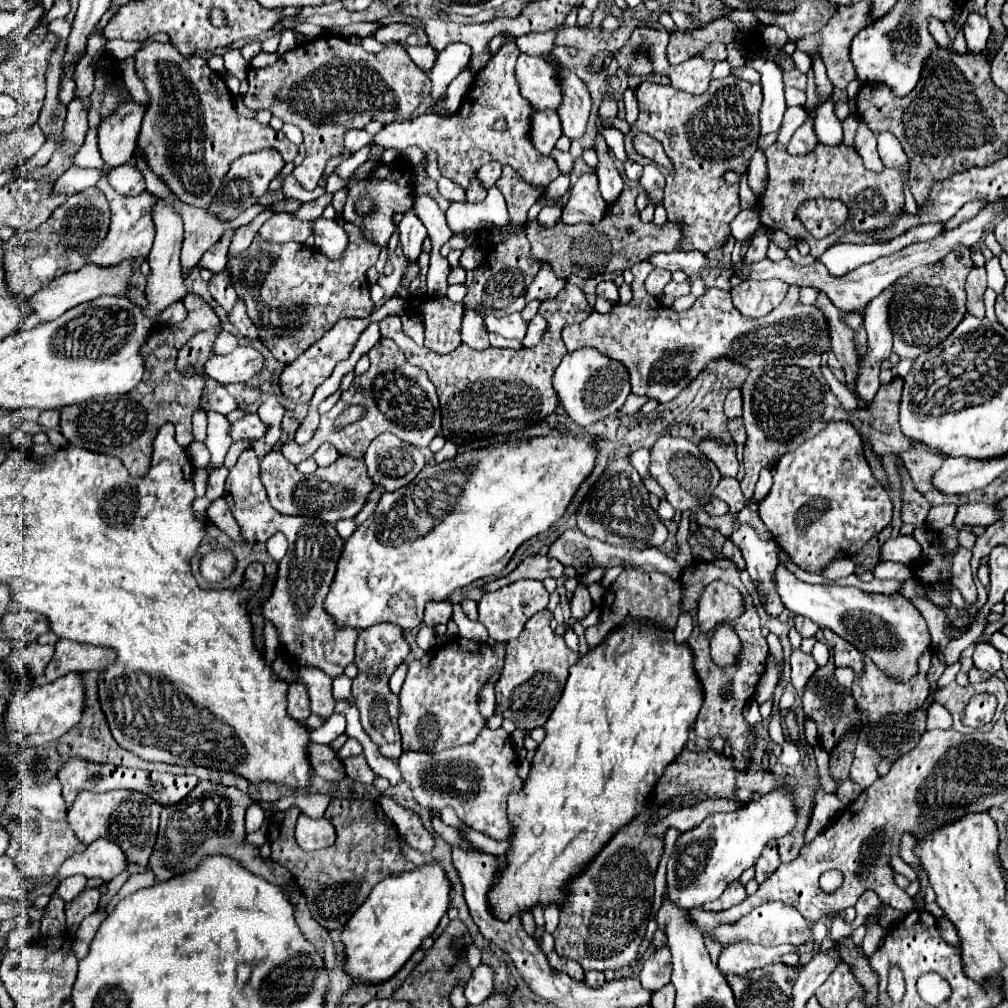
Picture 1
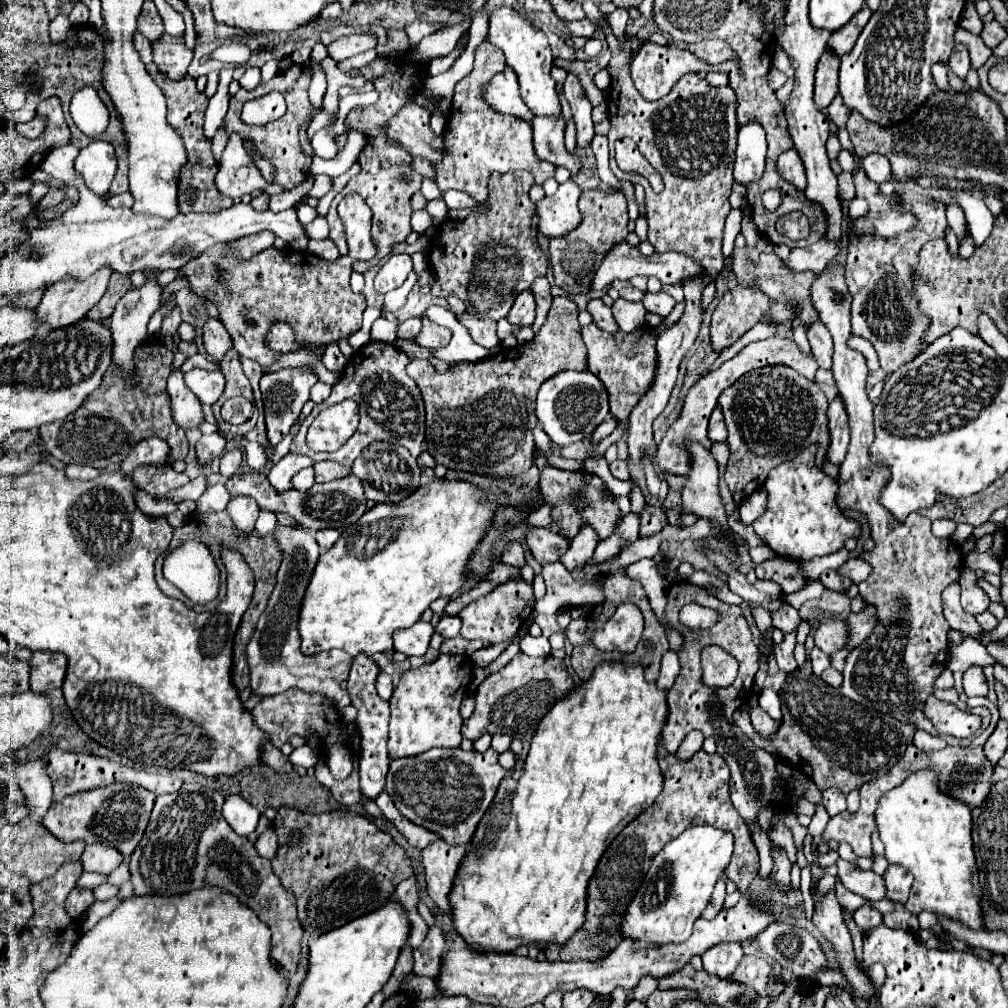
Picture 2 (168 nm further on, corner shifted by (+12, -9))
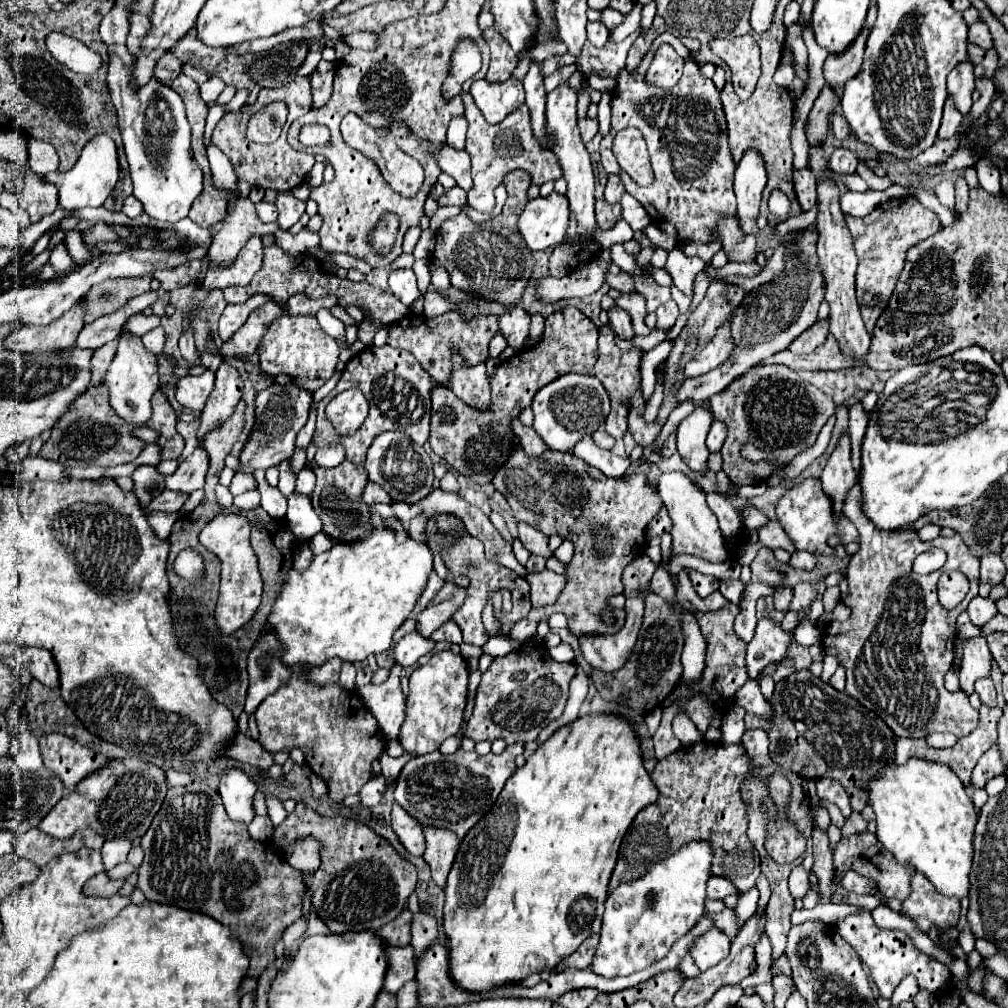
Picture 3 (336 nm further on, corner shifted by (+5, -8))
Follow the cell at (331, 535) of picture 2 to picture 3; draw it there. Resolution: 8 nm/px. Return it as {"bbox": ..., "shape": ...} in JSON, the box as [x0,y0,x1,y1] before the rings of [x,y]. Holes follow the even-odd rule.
{"bbox":[309,532,333,556],"shape":[[[323,532],[315,534],[311,540],[309,540],[309,546],[311,546],[311,552],[317,556],[317,554],[323,554],[325,550],[329,550],[333,546],[331,538],[327,538]]]}

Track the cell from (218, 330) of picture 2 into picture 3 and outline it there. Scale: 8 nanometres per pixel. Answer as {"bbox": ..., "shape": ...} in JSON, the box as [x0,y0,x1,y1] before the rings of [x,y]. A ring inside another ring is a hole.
{"bbox":[197,364,243,448],"shape":[[[221,364],[215,374],[217,374],[215,388],[201,412],[201,424],[197,430],[197,442],[199,442],[197,446],[199,448],[203,448],[205,434],[215,430],[217,426],[221,426],[235,412],[235,406],[241,400],[243,382],[239,378],[239,372],[231,366]]]}

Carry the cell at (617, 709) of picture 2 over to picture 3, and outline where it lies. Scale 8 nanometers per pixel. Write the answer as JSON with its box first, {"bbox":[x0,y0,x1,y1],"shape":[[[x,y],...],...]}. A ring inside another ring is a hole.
{"bbox":[443,714,659,992],"shape":[[[591,714],[587,718],[579,718],[563,728],[559,728],[547,742],[543,742],[535,754],[525,762],[523,768],[519,768],[505,784],[503,792],[499,794],[497,802],[489,810],[489,814],[479,820],[467,836],[461,840],[459,852],[455,856],[455,864],[449,872],[447,884],[445,884],[445,908],[443,908],[443,930],[447,936],[447,948],[449,948],[449,972],[455,980],[457,988],[463,988],[467,992],[485,992],[499,988],[503,984],[517,984],[523,982],[529,974],[539,974],[543,970],[553,970],[555,964],[559,964],[563,958],[573,954],[583,940],[587,940],[593,934],[599,934],[601,930],[601,918],[603,918],[603,904],[607,898],[607,886],[611,872],[615,868],[621,840],[637,816],[639,810],[655,802],[659,796],[651,776],[643,768],[643,758],[639,750],[639,740],[633,732],[633,726],[615,714]]]}

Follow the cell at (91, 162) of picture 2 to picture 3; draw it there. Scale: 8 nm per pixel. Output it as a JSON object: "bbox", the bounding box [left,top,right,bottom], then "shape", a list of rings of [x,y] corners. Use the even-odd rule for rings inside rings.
{"bbox":[45,134,119,210],"shape":[[[107,134],[95,136],[81,152],[77,164],[69,172],[54,171],[45,176],[59,188],[59,206],[67,210],[79,210],[85,206],[103,206],[105,198],[111,194],[119,180],[119,162],[115,142]]]}

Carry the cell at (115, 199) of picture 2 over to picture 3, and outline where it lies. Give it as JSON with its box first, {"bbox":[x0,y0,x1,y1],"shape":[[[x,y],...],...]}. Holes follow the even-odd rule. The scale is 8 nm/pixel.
{"bbox":[123,196,143,218],"shape":[[[129,196],[129,198],[125,198],[125,202],[123,202],[123,212],[125,212],[129,218],[135,218],[135,216],[143,214],[143,206],[139,204],[139,200],[135,200],[135,196]]]}

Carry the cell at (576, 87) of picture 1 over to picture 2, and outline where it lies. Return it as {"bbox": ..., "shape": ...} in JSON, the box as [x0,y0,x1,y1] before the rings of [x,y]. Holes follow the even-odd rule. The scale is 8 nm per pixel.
{"bbox":[488,7,562,117],"shape":[[[508,7],[494,9],[490,15],[490,31],[488,41],[496,47],[500,47],[506,55],[506,63],[516,71],[520,81],[520,91],[524,103],[530,107],[534,115],[548,115],[548,117],[562,117],[562,105],[556,91],[556,81],[550,77],[550,69],[554,63],[548,39],[542,31],[534,29],[528,19],[514,13]]]}

